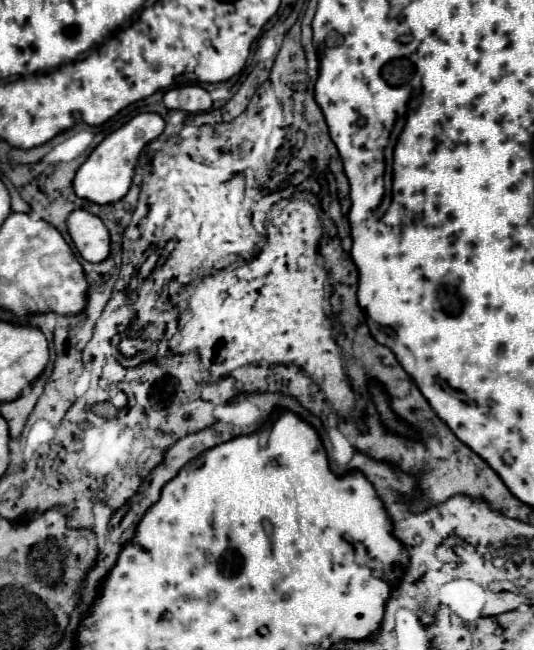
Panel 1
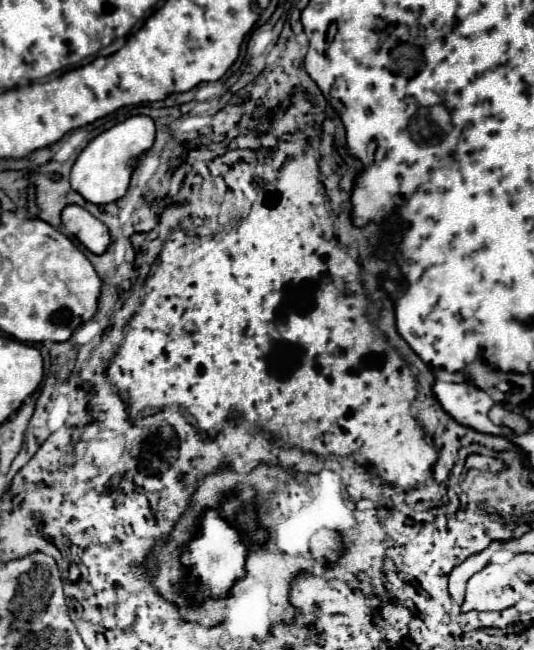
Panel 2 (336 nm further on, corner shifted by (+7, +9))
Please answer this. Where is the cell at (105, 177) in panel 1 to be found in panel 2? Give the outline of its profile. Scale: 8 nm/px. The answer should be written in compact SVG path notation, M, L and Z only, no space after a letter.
M131 116L125 122L115 124L113 128L93 138L87 148L79 154L71 168L71 188L93 204L109 204L123 198L139 156L145 154L153 146L153 142L155 122L149 116Z

